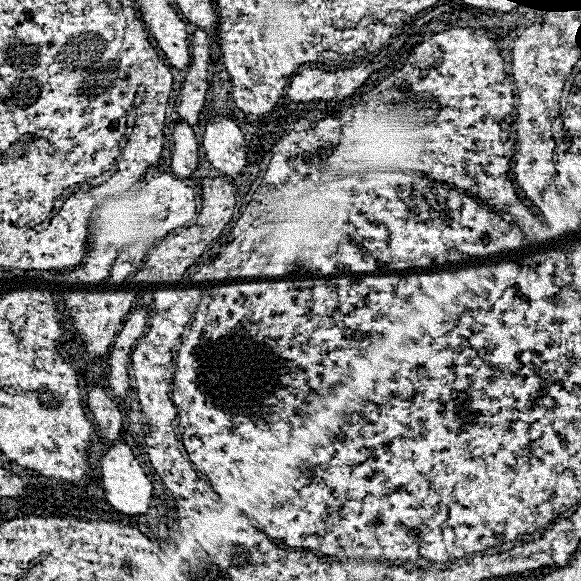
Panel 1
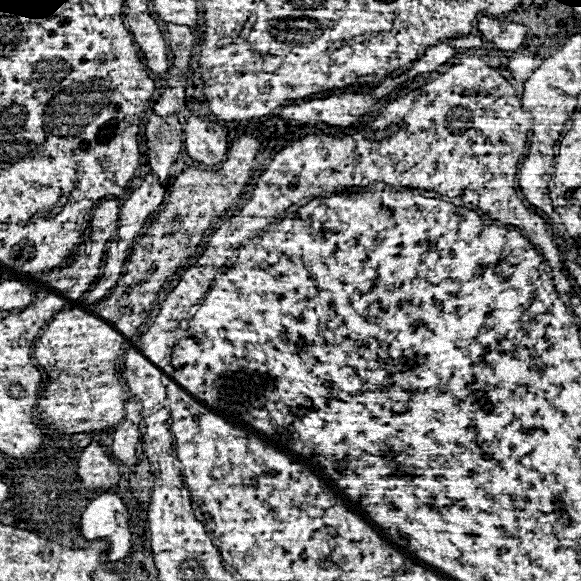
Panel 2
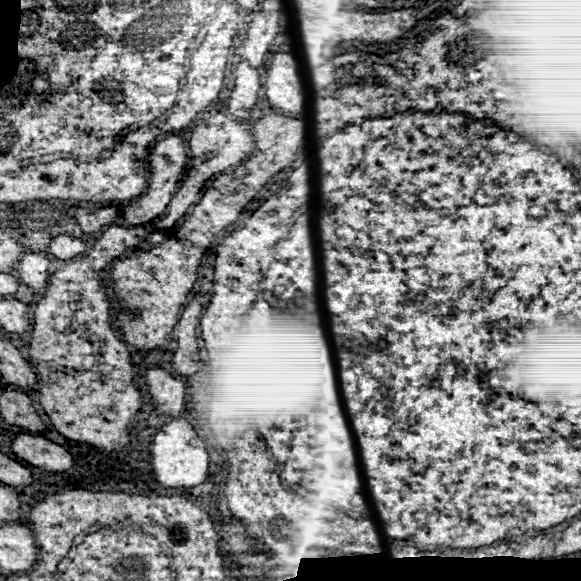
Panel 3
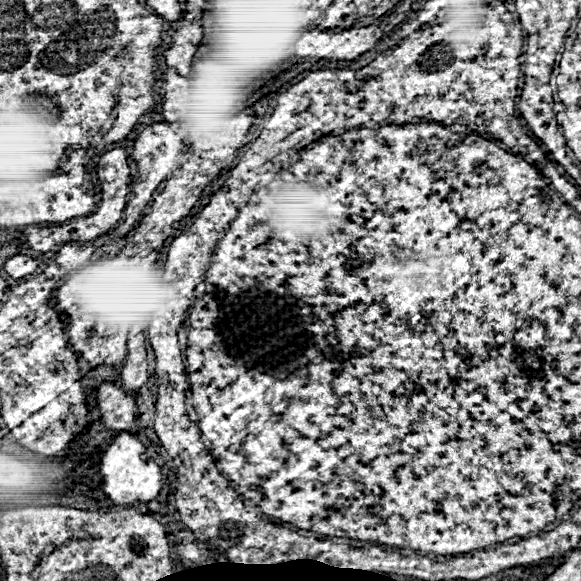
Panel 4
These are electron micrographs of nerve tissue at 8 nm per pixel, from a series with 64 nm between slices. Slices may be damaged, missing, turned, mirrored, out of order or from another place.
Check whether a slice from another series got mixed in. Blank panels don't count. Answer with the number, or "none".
none

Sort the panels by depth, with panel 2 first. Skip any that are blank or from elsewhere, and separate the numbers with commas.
2, 4, 3, 1

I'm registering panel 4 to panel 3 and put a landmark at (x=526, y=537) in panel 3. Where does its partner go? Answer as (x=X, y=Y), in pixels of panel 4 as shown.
(x=510, y=539)

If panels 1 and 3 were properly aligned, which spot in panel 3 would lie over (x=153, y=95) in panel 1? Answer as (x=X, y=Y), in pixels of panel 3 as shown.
(x=219, y=37)

